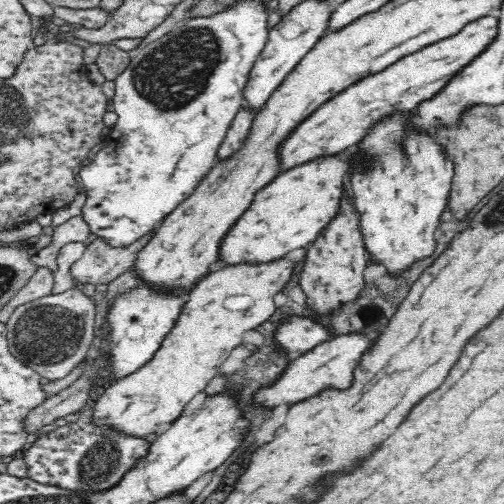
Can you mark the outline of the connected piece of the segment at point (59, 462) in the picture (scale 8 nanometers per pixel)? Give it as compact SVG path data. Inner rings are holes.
M91 416L80 419L77 423L68 423L64 427L53 431L48 437L40 436L33 446L24 452L24 459L28 465L28 476L45 485L60 486L68 489L84 489L86 491L106 490L114 486L131 466L148 452L152 439L132 439L120 435L112 429L98 429L91 424Z

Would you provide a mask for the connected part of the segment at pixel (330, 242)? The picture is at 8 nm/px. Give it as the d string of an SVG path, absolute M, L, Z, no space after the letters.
M346 189L342 191L338 212L310 244L304 266L299 273L299 285L307 296L307 303L317 316L326 317L336 307L353 301L365 285L364 267L369 261L364 237L360 230L359 214Z

